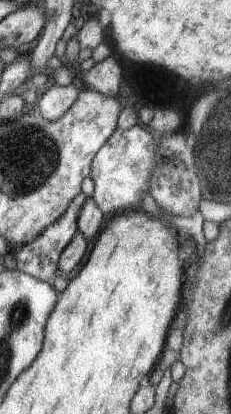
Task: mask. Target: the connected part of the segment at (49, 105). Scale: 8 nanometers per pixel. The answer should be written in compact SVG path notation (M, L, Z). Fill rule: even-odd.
M74 84L51 86L34 106L46 120L57 120L65 111L68 111L80 95L80 90Z

